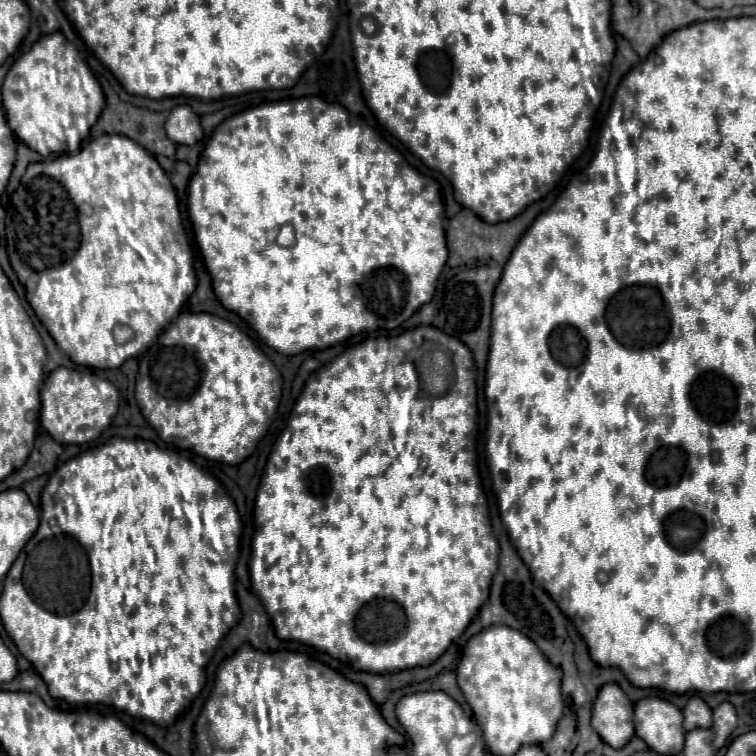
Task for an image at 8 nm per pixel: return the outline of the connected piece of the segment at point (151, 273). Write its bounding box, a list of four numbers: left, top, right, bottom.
[8,135,196,369]

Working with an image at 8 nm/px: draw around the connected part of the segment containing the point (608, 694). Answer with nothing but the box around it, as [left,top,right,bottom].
[592,683,634,749]

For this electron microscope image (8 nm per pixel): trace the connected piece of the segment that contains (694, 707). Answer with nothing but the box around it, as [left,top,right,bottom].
[682,695,712,731]

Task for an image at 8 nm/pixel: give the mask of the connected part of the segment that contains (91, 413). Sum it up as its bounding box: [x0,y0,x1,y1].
[40,367,118,443]

